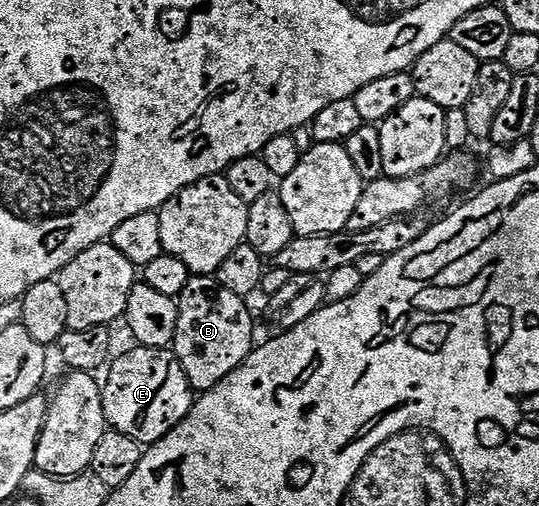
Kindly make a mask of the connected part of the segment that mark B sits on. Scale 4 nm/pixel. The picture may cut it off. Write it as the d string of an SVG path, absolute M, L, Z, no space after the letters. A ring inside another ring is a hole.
M189 275L186 282L186 290L178 298L180 309L178 310L178 330L174 351L190 386L197 393L203 394L218 386L222 378L226 378L238 365L244 363L244 359L251 354L254 347L252 340L252 312L248 309L249 301L243 296L234 294L218 282L215 275L197 276Z

